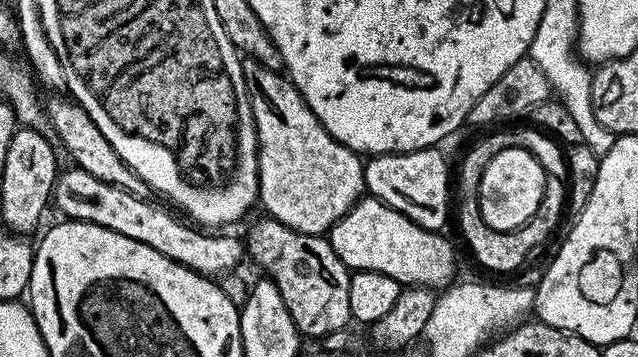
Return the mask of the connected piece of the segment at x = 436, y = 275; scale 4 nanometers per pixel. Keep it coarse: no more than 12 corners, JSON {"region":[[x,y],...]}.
{"region":[[362,197],[327,233],[353,271],[444,289],[444,234]]}

